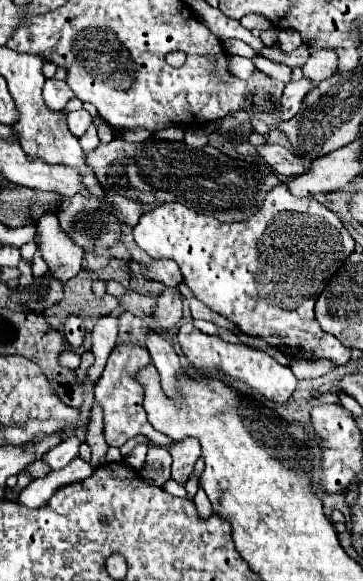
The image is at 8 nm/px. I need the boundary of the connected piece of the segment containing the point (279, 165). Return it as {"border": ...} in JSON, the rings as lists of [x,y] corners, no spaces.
{"border":[[[264,144],[258,148],[258,154],[268,162],[268,166],[276,174],[286,176],[286,178],[292,178],[292,176],[298,176],[298,174],[310,170],[308,160],[294,156],[290,150],[286,150],[284,146],[278,146],[278,144]]]}

